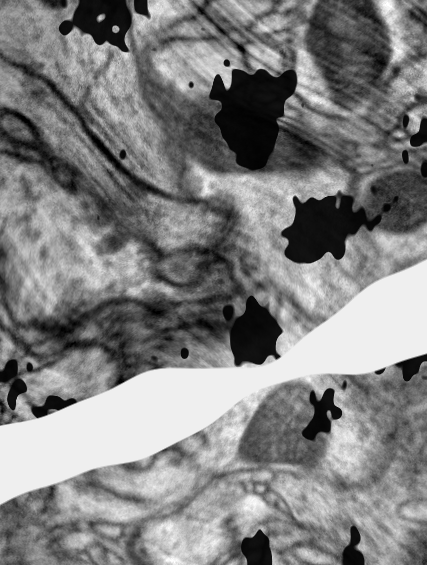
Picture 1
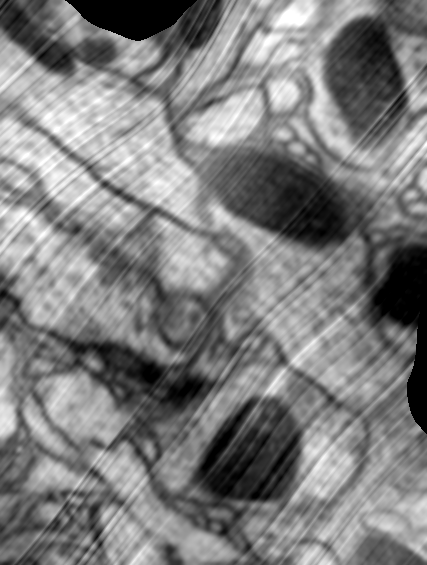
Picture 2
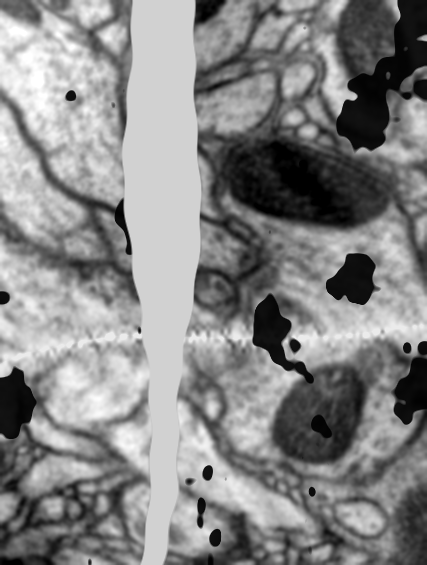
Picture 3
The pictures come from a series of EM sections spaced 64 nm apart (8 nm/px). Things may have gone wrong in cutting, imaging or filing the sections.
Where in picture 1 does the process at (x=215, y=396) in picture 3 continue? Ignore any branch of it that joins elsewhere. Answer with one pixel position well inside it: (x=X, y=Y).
(x=191, y=445)

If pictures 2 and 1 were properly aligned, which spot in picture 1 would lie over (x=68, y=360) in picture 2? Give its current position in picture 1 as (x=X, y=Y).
(x=55, y=350)

